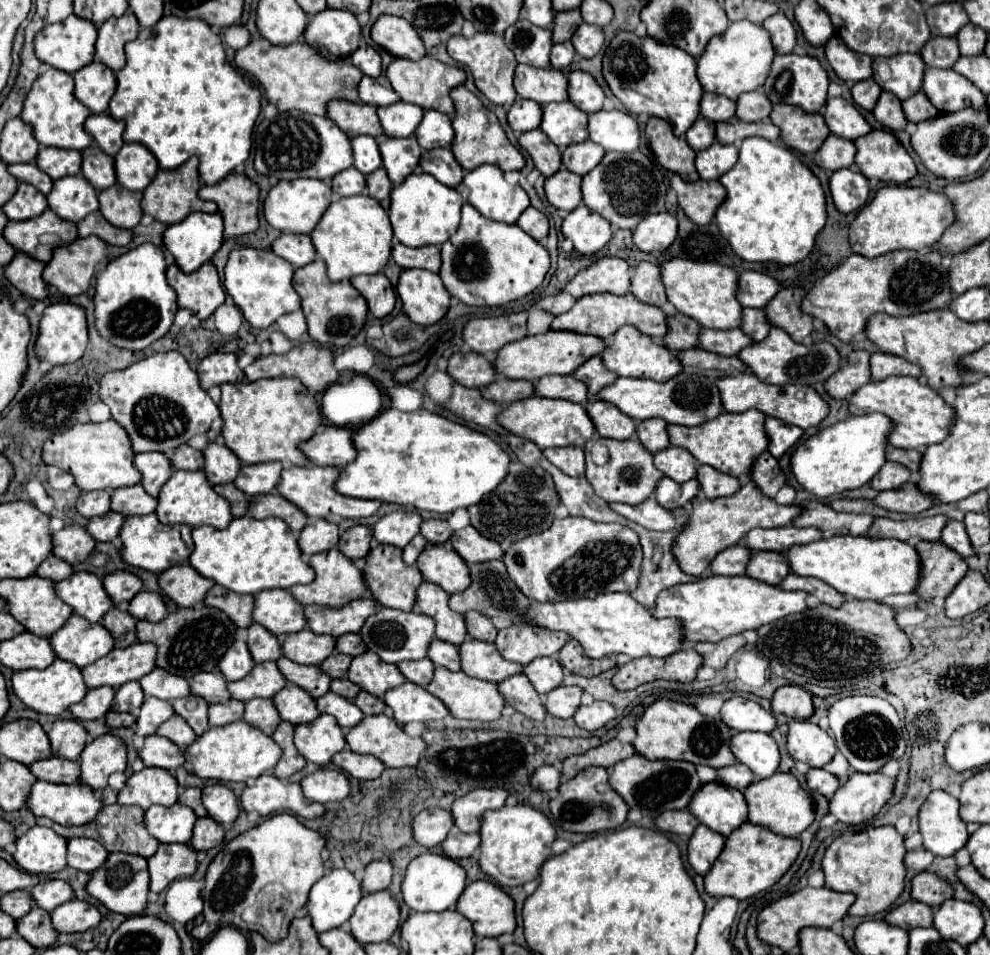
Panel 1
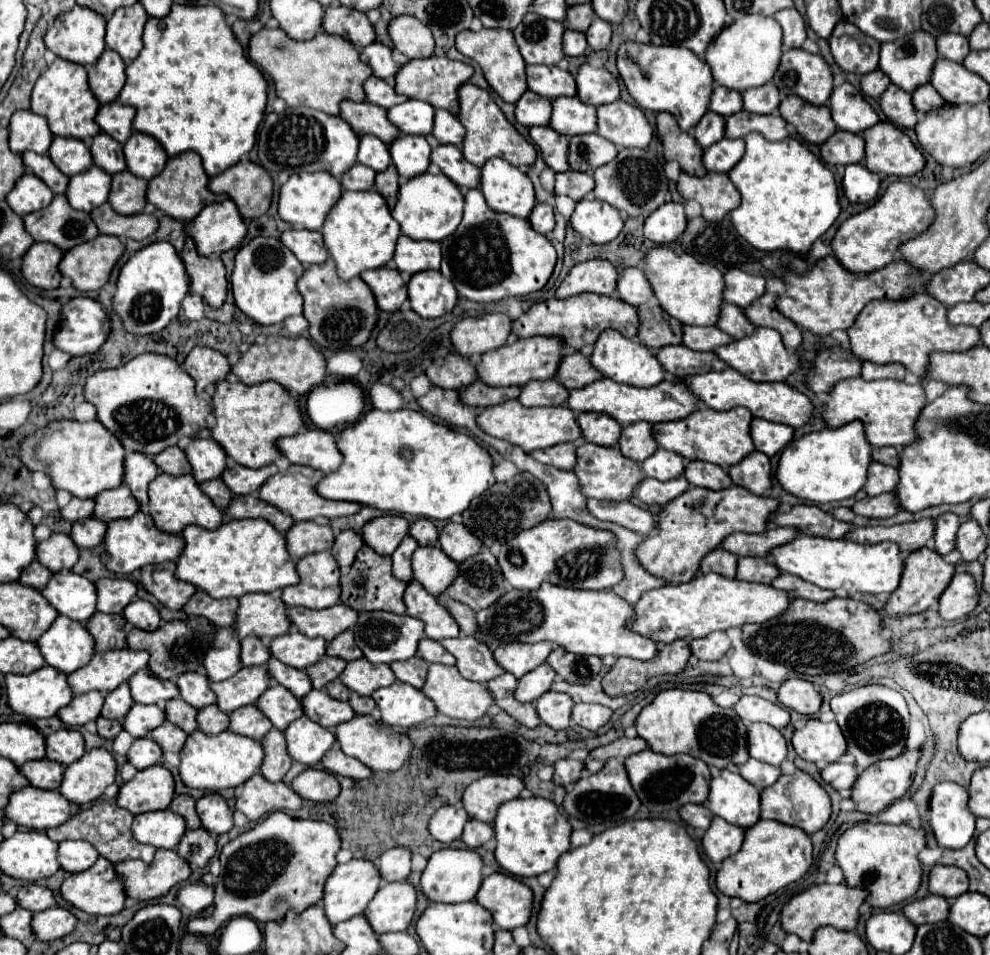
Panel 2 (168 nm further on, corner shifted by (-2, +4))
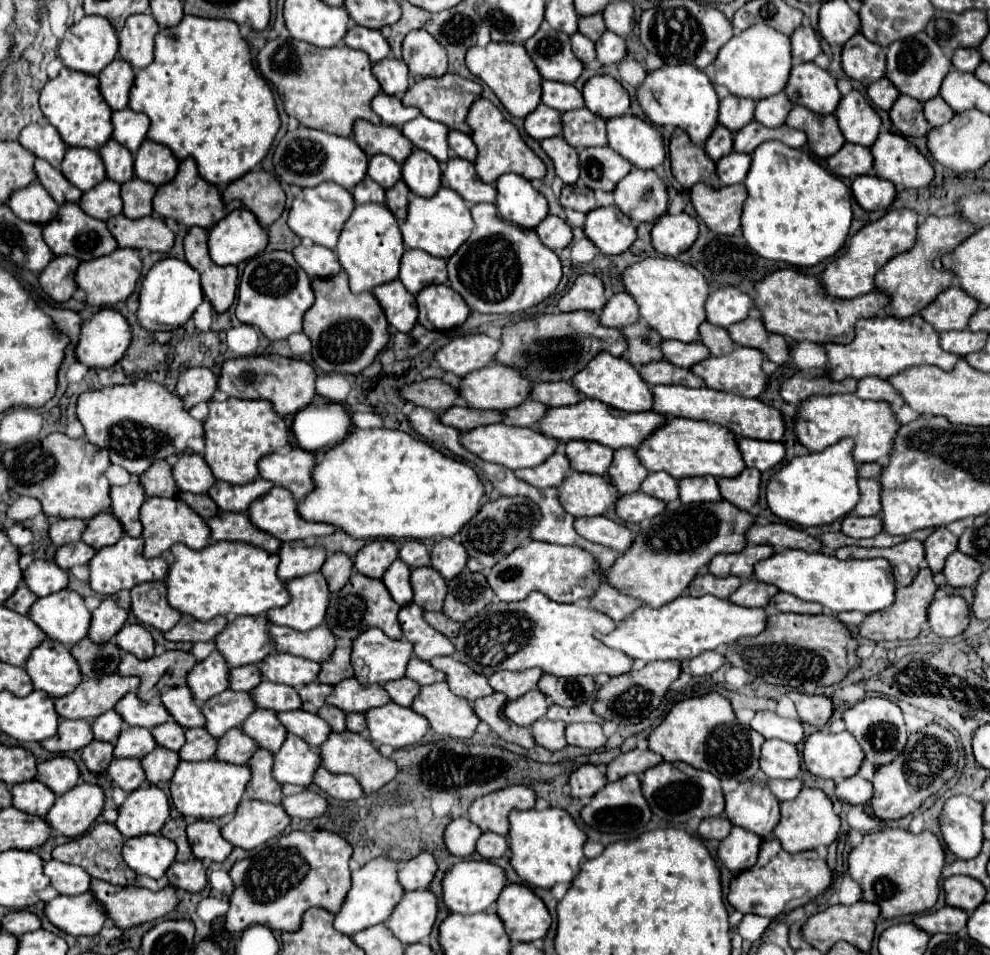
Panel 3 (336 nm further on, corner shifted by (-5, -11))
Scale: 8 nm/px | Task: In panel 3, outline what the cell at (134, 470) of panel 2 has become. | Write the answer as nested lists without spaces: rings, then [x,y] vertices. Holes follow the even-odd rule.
[[[137,480],[111,488],[111,514],[121,522],[127,536],[141,536],[141,522],[139,522],[139,508],[145,500],[145,492]]]

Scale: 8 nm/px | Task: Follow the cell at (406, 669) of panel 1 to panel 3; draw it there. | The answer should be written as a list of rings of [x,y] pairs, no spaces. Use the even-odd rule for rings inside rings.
[[[409,678],[387,682],[383,684],[383,688],[389,692],[389,698],[399,706],[409,706],[413,702],[413,696],[417,696],[419,692],[419,684],[413,684]]]

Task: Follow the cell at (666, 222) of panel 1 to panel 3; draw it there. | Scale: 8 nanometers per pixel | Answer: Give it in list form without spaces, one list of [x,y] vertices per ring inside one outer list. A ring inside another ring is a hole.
[[[685,212],[677,216],[663,214],[661,220],[657,220],[651,230],[651,240],[653,248],[659,254],[679,256],[697,240],[697,234],[699,234],[697,218],[691,218]]]

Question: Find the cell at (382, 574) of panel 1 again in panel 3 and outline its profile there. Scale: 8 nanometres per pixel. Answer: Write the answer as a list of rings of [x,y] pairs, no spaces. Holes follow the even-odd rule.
[[[353,572],[349,582],[329,598],[327,614],[325,614],[325,624],[327,628],[335,634],[335,638],[349,638],[355,640],[365,628],[379,628],[383,630],[389,638],[399,640],[403,636],[401,626],[397,622],[397,612],[399,604],[389,596],[389,590],[385,590],[385,584],[381,580],[369,580],[361,576],[359,572]]]

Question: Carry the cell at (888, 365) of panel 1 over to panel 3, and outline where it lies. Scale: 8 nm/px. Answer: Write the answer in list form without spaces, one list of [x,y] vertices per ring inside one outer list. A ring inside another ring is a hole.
[[[861,378],[857,384],[857,392],[859,398],[863,400],[881,400],[887,402],[891,406],[893,412],[897,412],[903,406],[901,396],[897,396],[897,390],[893,386],[889,386],[889,382],[881,380],[881,378]]]

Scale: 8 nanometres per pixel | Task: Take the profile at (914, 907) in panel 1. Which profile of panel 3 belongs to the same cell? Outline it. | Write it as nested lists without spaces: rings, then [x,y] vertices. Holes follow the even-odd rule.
[[[943,906],[937,912],[929,912],[929,914],[919,914],[915,916],[913,924],[917,924],[921,930],[925,930],[927,934],[937,934],[937,932],[949,932],[955,934],[959,930],[963,930],[967,926],[969,914],[963,912],[961,908],[953,908],[953,906]]]

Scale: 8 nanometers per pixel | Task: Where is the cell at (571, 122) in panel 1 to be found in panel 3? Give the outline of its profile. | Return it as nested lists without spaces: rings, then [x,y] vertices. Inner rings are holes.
[[[587,108],[569,110],[563,114],[563,138],[577,150],[589,146],[605,146],[605,120]]]

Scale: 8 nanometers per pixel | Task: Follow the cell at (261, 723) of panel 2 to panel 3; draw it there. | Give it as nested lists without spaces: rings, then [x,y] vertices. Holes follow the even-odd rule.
[[[239,728],[229,730],[221,740],[217,740],[217,752],[215,760],[227,762],[227,764],[247,764],[249,756],[257,750],[257,746],[251,744],[249,736],[241,736]]]

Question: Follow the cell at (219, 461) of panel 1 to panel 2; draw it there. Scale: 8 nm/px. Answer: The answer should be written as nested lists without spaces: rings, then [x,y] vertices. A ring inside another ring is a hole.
[[[192,439],[192,443],[186,447],[186,457],[192,465],[192,475],[198,483],[216,479],[226,469],[226,451],[220,449],[220,445],[214,439]]]

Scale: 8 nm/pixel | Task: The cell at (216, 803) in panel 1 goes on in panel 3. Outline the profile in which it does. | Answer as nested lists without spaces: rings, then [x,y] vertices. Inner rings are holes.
[[[197,820],[197,824],[189,824],[187,838],[193,856],[203,862],[223,862],[231,854],[233,846],[225,842],[219,834],[219,826],[209,824],[207,820]]]

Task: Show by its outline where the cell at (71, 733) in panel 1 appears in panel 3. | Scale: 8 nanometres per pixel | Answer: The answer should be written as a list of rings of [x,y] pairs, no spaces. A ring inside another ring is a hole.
[[[55,756],[55,758],[45,760],[37,766],[35,780],[43,782],[47,788],[51,788],[55,792],[55,796],[61,796],[77,784],[79,770],[71,758]]]

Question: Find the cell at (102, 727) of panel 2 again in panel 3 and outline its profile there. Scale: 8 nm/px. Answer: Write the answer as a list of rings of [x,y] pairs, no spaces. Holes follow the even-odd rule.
[[[93,740],[89,746],[85,746],[81,750],[81,758],[93,774],[101,774],[101,772],[105,772],[109,762],[113,760],[113,744]]]

